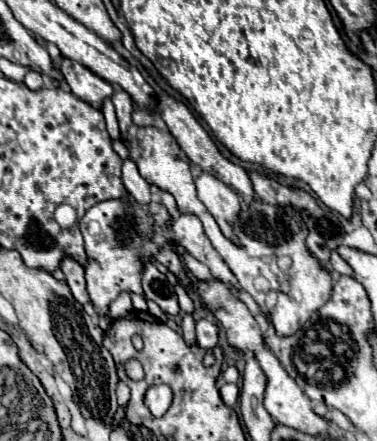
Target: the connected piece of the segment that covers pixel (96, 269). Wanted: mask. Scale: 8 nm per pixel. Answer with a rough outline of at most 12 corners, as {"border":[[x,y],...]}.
{"border":[[134,198],[80,218],[90,300],[98,314],[120,292],[144,296],[140,274],[162,246]]}

